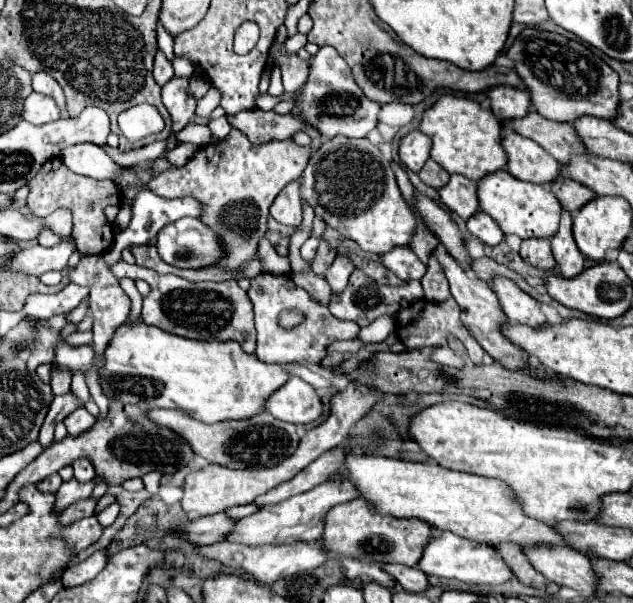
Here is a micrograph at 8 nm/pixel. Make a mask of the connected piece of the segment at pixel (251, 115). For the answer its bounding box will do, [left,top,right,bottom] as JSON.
[226,111,304,143]

